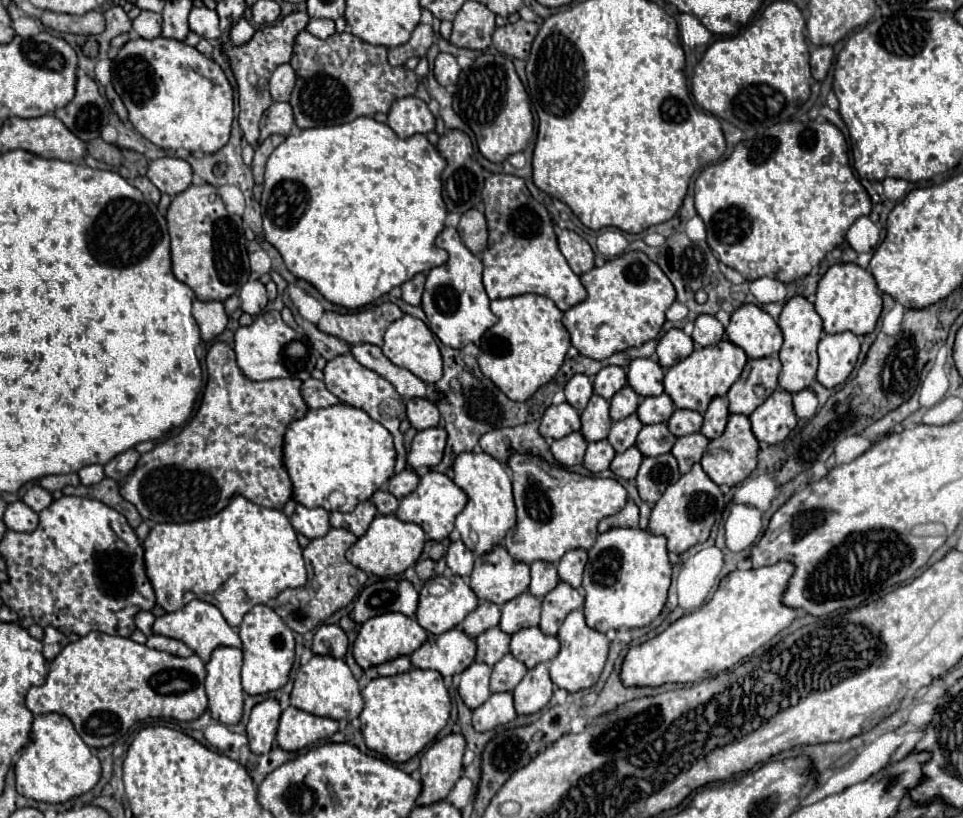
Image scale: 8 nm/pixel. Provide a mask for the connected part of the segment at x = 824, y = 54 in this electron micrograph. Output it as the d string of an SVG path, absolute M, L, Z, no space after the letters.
M829 45L817 47L811 53L811 73L813 73L813 77L817 81L823 81L831 63L833 63L833 47L829 47Z

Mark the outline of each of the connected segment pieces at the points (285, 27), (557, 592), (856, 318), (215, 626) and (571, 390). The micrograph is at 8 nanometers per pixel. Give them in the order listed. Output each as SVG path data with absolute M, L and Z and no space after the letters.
M291 13L285 19L281 19L277 25L265 27L263 31L257 31L247 45L243 45L243 47L235 47L235 45L225 47L225 53L231 61L233 73L235 73L237 83L239 83L239 107L241 107L239 125L243 129L243 137L249 141L249 145L255 145L255 141L259 139L261 115L273 103L273 99L269 95L269 87L267 87L269 77L279 65L291 61L293 47L295 47L295 37L303 29L307 29L307 23L309 23L307 13Z
M559 581L553 591L543 597L543 613L539 629L547 635L557 635L563 619L573 611L583 607L585 597L581 591L573 589L569 583Z
M837 263L829 267L829 271L819 281L815 309L823 319L825 333L851 331L855 335L865 335L875 329L883 309L883 299L873 275L867 269L855 263Z
M191 601L187 603L183 609L179 611L173 611L173 613L165 613L161 617L155 619L153 623L153 633L155 635L165 635L165 637L171 637L171 639L179 639L183 641L185 645L189 645L195 655L199 655L205 663L209 661L211 653L215 647L221 647L221 645L229 645L229 647L241 647L241 639L237 635L237 631L233 627L227 625L227 621L223 619L221 611L211 605L211 603L205 603L205 601Z
M575 375L567 385L565 385L565 395L567 395L567 401L577 409L577 411L583 411L593 395L593 383L589 381L587 375Z

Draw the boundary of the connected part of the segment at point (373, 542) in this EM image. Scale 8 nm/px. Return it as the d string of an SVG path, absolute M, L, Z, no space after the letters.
M377 515L369 525L367 533L359 537L353 547L349 547L347 559L349 563L353 563L363 571L371 571L373 575L379 577L389 577L403 573L407 567L411 567L419 559L423 545L425 545L425 533L419 525L399 521L395 515Z

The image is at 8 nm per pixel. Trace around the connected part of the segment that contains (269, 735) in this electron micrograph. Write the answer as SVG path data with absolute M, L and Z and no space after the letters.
M265 699L253 707L247 723L249 749L253 753L271 751L279 727L279 717L281 717L281 705L277 699Z

